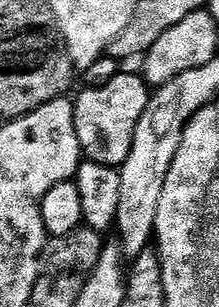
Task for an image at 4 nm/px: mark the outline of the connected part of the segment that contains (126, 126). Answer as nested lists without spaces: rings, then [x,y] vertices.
[[[120,72],[112,76],[101,88],[88,88],[80,97],[74,100],[74,126],[78,134],[80,151],[85,157],[102,166],[110,166],[119,169],[126,162],[130,154],[131,143],[134,142],[135,127],[142,118],[150,99],[149,85],[145,84],[143,75],[132,72]]]

